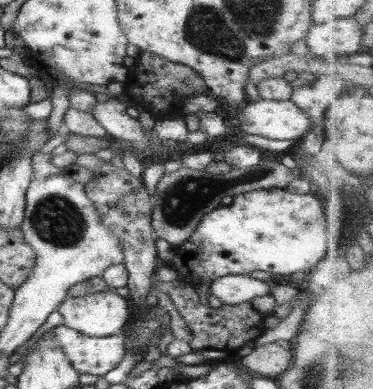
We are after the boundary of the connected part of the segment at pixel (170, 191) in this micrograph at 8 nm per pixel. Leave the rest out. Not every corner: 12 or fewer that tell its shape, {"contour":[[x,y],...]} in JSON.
{"contour":[[262,160],[224,174],[164,173],[151,229],[168,244],[192,234],[220,198],[282,188],[302,170]]}

